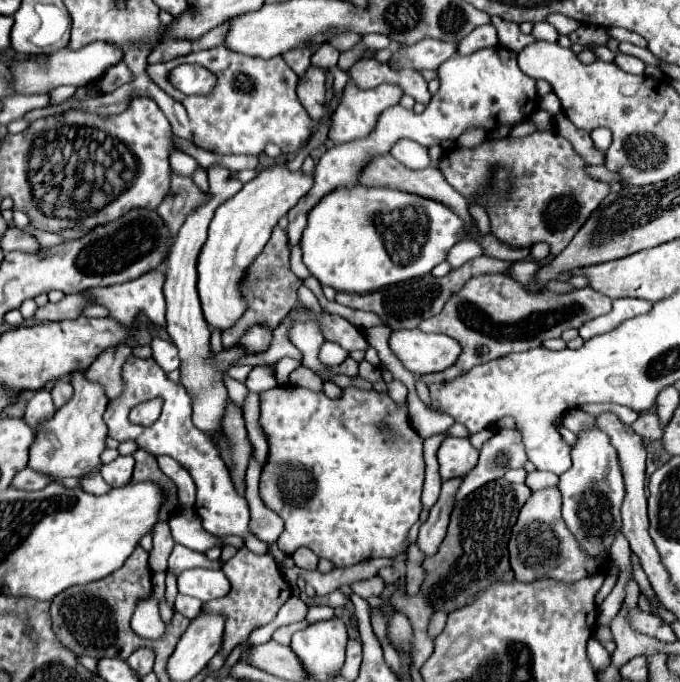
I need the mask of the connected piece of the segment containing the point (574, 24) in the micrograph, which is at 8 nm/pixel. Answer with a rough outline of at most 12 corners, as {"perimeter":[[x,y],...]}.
{"perimeter":[[549,15],[549,21],[559,35],[569,35],[581,25],[579,21],[559,15]]}

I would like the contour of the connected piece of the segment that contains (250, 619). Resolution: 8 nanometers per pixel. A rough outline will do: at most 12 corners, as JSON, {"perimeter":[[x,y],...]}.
{"perimeter":[[271,555],[223,565],[231,591],[203,605],[227,617],[227,657],[275,619],[291,589]]}

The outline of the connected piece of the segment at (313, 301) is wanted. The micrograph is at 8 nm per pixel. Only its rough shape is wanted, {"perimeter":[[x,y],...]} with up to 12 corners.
{"perimeter":[[308,288],[298,289],[299,302],[317,314],[322,309],[317,297]]}

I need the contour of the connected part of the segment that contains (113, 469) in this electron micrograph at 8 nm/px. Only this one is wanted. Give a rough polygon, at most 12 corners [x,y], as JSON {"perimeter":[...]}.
{"perimeter":[[117,457],[101,465],[101,475],[111,487],[131,481],[135,461]]}

